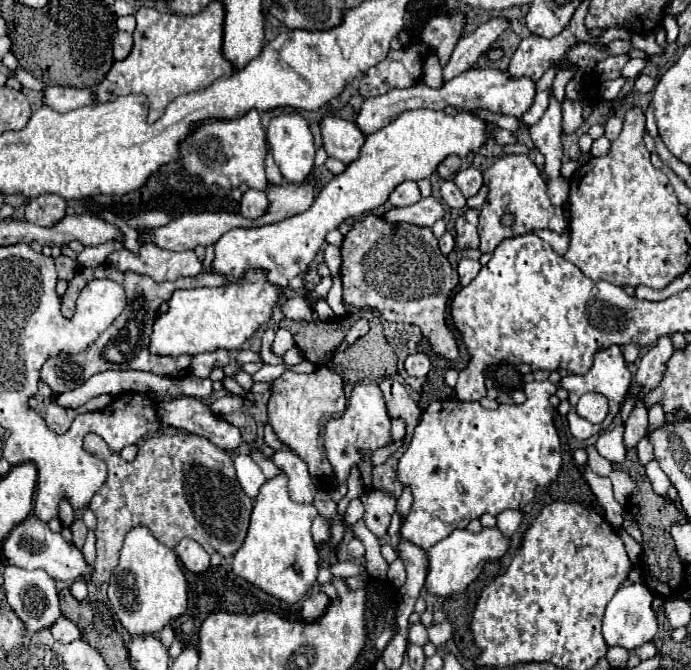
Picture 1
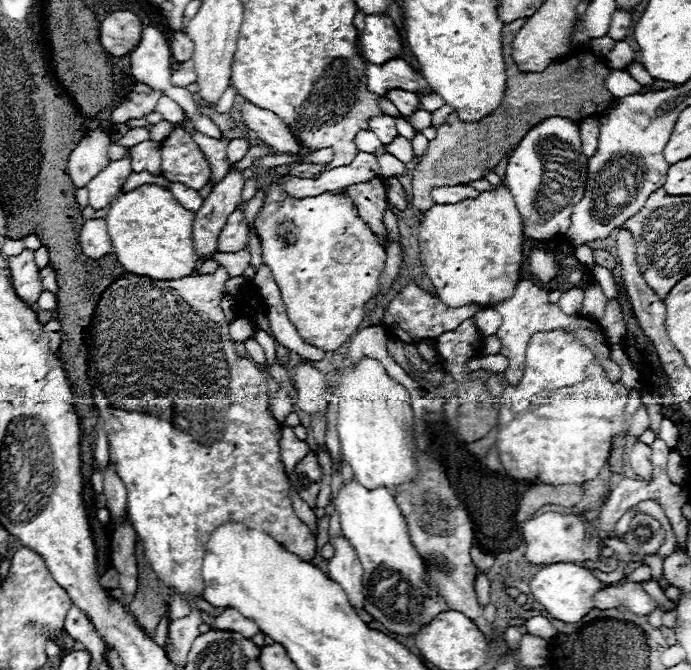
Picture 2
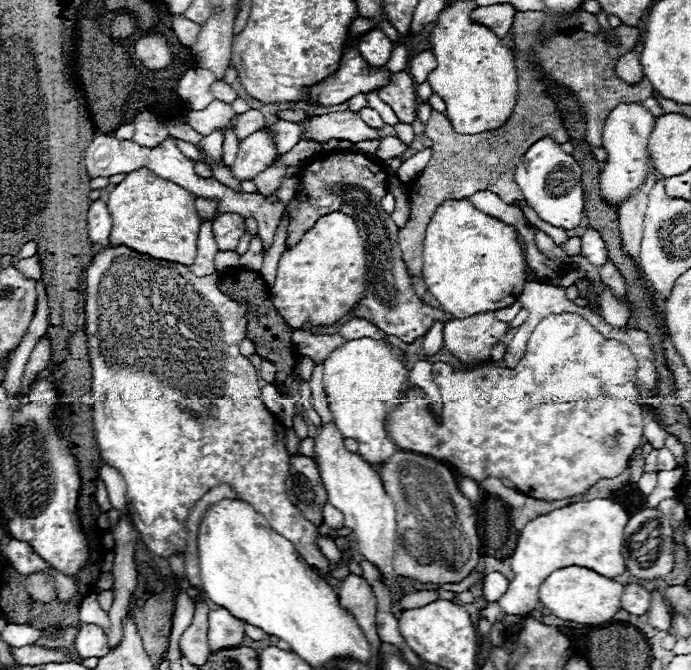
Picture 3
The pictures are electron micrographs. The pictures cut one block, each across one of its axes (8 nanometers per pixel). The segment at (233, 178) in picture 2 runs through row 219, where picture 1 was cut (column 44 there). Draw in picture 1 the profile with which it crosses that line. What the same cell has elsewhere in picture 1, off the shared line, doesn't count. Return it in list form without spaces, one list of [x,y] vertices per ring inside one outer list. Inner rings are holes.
[[[44,194],[26,204],[26,220],[44,228],[58,224],[66,216],[68,202],[56,194]]]

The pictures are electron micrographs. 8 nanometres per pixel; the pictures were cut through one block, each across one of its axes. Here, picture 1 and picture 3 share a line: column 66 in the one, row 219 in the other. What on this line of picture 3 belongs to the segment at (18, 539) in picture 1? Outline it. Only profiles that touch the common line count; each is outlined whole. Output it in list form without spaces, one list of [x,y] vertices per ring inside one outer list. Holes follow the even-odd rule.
[[[542,138],[528,148],[528,152],[520,158],[516,166],[516,184],[522,190],[528,206],[542,218],[544,222],[572,230],[580,224],[584,214],[584,190],[582,190],[582,168],[580,164],[566,152],[562,152],[560,144],[550,138]]]

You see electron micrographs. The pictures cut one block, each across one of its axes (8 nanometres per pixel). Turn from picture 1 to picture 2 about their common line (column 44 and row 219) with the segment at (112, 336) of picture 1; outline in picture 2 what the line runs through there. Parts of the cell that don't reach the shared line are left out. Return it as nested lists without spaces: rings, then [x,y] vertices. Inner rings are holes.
[[[368,180],[360,184],[350,184],[346,188],[340,188],[338,192],[352,198],[356,204],[358,216],[372,228],[372,232],[378,236],[380,242],[388,242],[388,228],[384,226],[382,212],[386,210],[386,190],[380,180]]]

